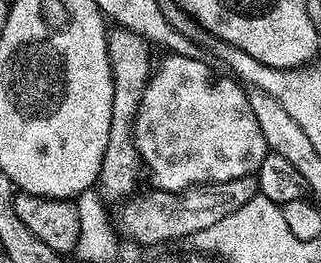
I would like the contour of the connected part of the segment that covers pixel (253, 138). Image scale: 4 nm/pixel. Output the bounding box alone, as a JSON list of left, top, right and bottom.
[134,53,270,190]

